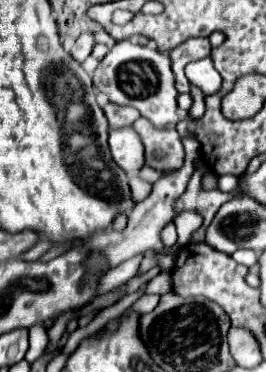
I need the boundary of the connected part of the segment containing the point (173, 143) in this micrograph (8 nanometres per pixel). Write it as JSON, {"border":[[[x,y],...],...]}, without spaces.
{"border":[[[140,117],[136,119],[134,129],[146,147],[146,165],[150,165],[156,171],[182,167],[184,147],[176,127],[156,129],[148,119]]]}

